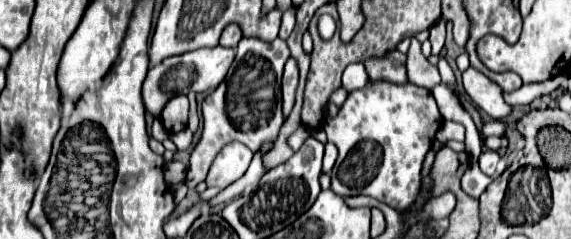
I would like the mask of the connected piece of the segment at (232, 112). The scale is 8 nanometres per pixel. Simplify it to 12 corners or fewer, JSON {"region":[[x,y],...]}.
{"region":[[242,37],[226,81],[202,101],[186,185],[226,143],[252,151],[284,123],[282,39]]}

